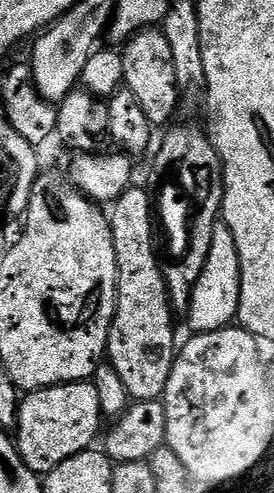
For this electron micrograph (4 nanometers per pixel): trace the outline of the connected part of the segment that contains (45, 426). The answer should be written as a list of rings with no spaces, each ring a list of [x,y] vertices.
[[[91,380],[37,388],[20,403],[18,430],[28,445],[52,467],[97,444],[96,436],[106,422],[99,388]]]

